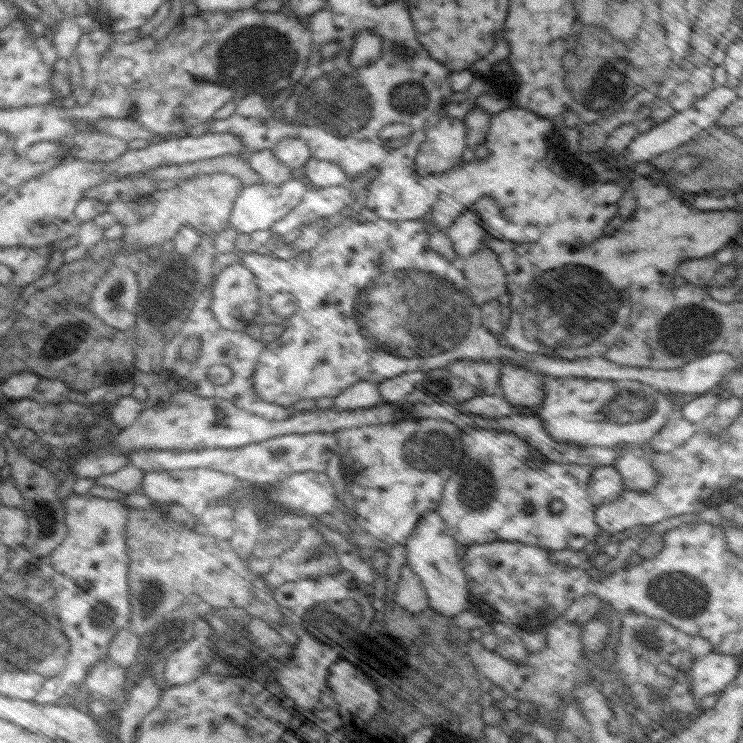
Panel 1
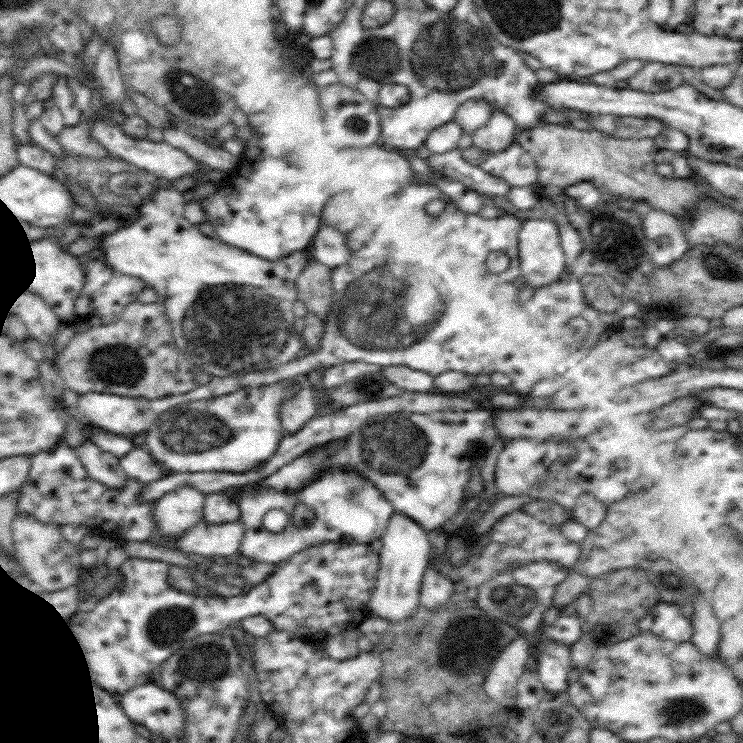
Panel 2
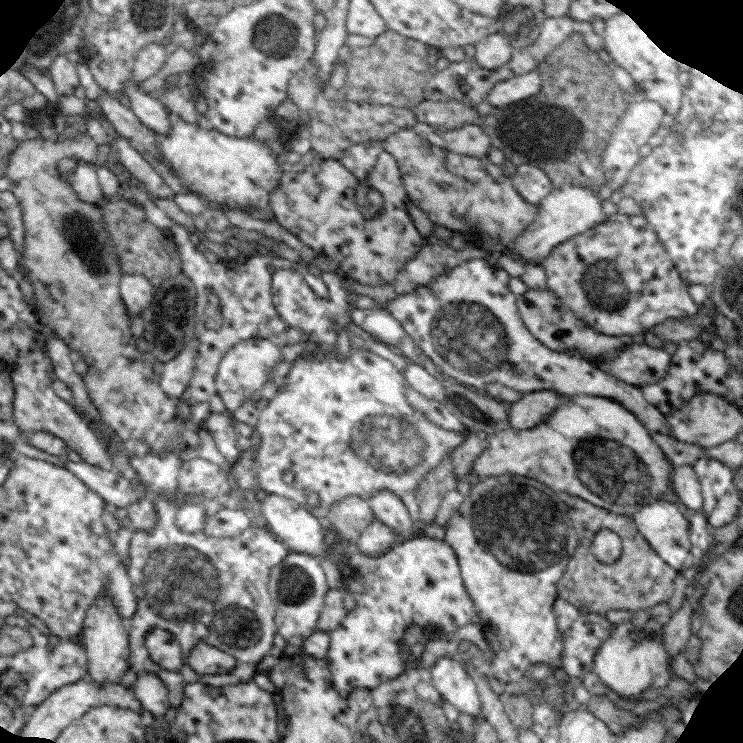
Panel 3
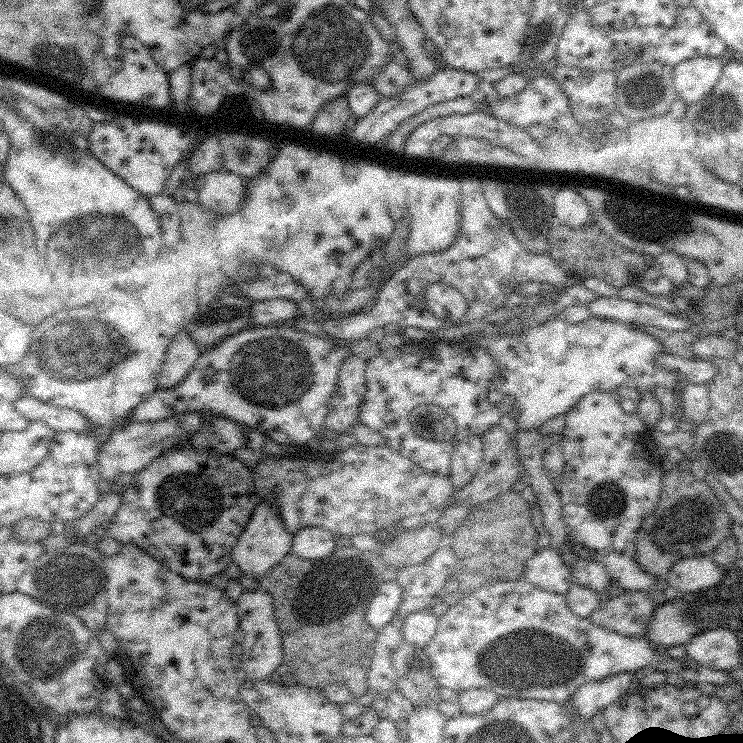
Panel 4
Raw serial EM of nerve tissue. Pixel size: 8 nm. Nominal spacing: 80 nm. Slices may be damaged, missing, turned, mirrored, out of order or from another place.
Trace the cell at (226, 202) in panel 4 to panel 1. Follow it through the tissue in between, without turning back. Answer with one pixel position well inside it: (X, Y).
(466, 233)

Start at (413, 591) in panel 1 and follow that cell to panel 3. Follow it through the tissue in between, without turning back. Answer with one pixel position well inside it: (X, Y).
(533, 184)

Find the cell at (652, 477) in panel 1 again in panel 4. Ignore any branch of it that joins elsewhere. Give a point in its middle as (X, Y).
(17, 451)

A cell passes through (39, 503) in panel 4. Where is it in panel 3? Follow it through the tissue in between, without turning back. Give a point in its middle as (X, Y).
(694, 366)

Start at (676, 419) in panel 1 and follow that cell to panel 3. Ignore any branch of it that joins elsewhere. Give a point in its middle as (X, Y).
(686, 486)

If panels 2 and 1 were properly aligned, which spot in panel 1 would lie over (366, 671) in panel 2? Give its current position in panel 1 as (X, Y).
(489, 668)

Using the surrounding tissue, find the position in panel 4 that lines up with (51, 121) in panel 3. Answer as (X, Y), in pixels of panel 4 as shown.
(740, 297)

